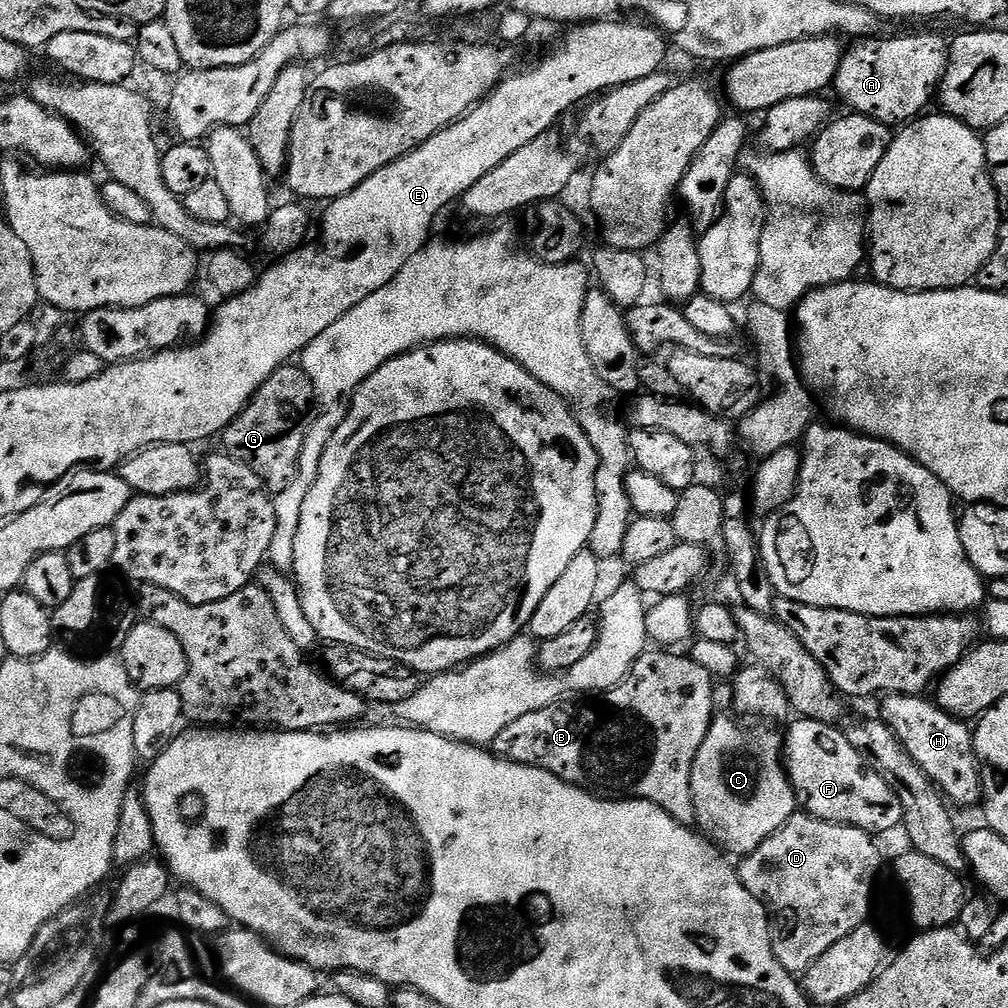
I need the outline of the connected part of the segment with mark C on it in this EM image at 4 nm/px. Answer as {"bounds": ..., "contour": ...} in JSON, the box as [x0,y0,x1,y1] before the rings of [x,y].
{"bounds":[690,714,798,858],"contour":[[[720,714],[713,719],[706,734],[706,742],[702,742],[702,750],[698,750],[698,758],[694,760],[690,786],[699,831],[729,857],[743,858],[758,850],[758,846],[762,846],[762,842],[766,842],[770,834],[774,834],[783,824],[787,824],[798,801],[792,783],[788,780],[782,755],[783,735],[772,729],[775,727],[764,724],[757,725],[758,728],[746,728],[736,722],[735,715],[732,716]]]}

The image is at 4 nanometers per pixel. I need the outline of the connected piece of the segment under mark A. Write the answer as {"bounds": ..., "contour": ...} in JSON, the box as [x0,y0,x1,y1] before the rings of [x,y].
{"bounds":[834,32,950,126],"contour":[[[936,32],[880,39],[861,39],[845,51],[838,66],[834,92],[852,107],[849,109],[853,113],[869,116],[889,126],[900,126],[917,119],[931,100],[933,103],[948,65],[950,44]]]}

